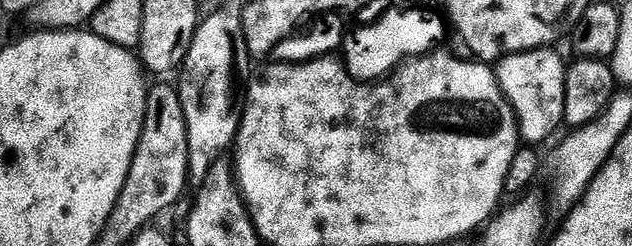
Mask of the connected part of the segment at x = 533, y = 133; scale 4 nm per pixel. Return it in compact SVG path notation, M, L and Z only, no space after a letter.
M553 47L533 49L527 53L516 53L496 62L495 72L497 82L503 95L513 109L513 116L517 119L517 132L520 140L529 147L541 147L544 141L549 141L557 133L557 128L562 128L565 120L565 70L567 61L557 54Z

